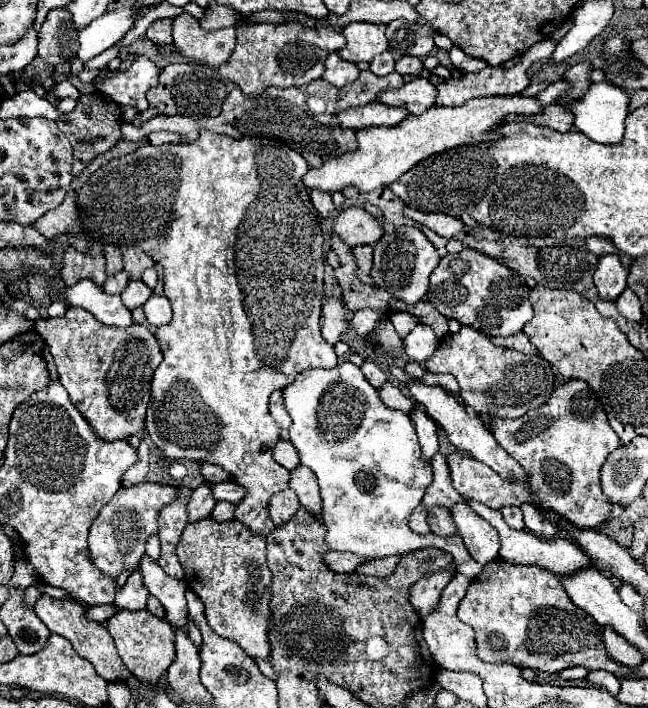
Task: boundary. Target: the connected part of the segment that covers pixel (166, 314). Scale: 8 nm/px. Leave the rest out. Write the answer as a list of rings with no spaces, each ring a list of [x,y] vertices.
[[[152,295],[146,303],[144,303],[144,313],[146,313],[146,321],[152,327],[160,327],[166,325],[172,319],[172,309],[170,309],[170,301],[164,295]]]

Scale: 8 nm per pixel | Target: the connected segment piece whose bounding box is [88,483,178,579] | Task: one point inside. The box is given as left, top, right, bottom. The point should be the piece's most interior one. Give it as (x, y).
(117, 538)

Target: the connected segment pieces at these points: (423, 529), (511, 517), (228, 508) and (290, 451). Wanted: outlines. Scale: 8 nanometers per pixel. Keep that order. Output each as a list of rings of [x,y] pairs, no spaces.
[[[420,505],[420,507],[416,507],[414,509],[414,513],[410,515],[410,527],[416,531],[416,533],[420,533],[420,535],[426,535],[426,533],[430,533],[430,525],[428,525],[428,521],[426,521],[426,515],[428,515],[428,511]]]
[[[502,507],[500,509],[504,521],[514,527],[514,529],[524,529],[524,521],[522,521],[522,511],[518,507]]]
[[[218,501],[214,511],[212,511],[212,517],[216,521],[232,521],[234,519],[234,505],[230,505],[228,501]]]
[[[280,439],[280,441],[274,445],[272,455],[274,455],[274,459],[276,459],[282,467],[286,467],[288,471],[292,471],[294,467],[298,467],[298,465],[300,465],[298,453],[296,453],[294,445],[290,445],[290,441],[288,441],[288,439]]]

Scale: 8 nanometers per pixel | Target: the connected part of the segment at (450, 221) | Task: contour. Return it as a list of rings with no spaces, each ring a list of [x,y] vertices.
[[[410,207],[406,209],[406,217],[430,227],[440,237],[446,237],[446,239],[456,237],[460,233],[460,229],[464,227],[464,223],[458,217],[450,217],[450,215],[444,215],[444,213],[424,213],[424,211],[410,209]]]

